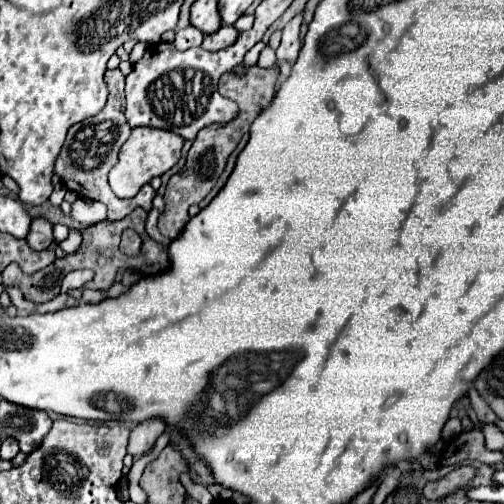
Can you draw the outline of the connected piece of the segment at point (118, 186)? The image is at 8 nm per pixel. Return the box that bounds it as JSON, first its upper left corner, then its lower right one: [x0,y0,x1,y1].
[109,128,183,198]

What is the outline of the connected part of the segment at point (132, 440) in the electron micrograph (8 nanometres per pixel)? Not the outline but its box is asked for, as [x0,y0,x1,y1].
[127,418,165,456]

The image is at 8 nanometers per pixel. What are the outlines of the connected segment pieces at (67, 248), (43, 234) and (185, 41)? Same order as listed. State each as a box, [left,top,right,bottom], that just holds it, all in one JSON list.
[[59,228,81,254],[27,218,53,250],[173,26,203,50]]

